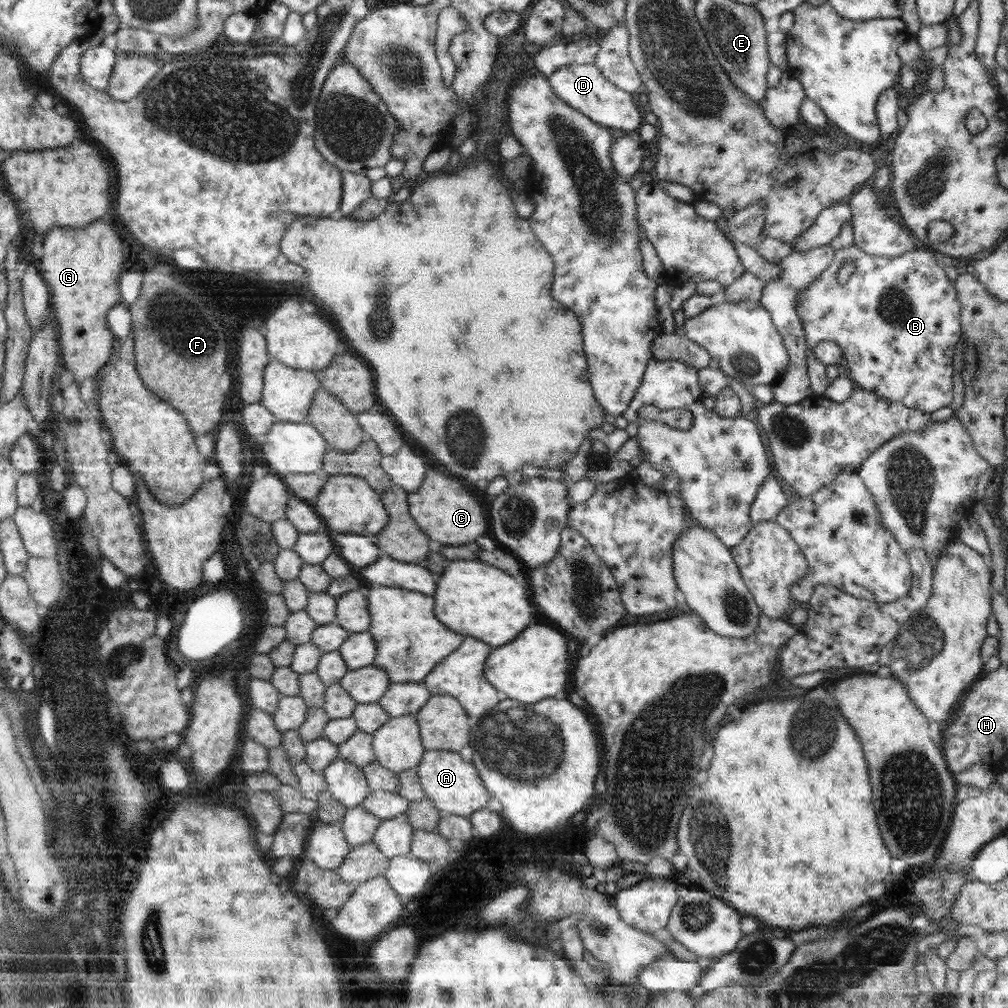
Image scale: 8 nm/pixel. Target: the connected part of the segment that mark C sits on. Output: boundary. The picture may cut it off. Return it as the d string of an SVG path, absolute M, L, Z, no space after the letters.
M426 471L418 490L409 493L408 506L410 516L420 530L432 541L443 545L459 545L472 542L488 530L486 518L480 502L464 490L454 478L446 478L442 472Z

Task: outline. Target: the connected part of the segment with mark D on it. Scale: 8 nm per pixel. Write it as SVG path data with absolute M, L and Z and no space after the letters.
M595 64L566 65L556 69L549 77L549 83L558 99L566 102L598 125L635 134L645 122L644 113L637 105L636 96L617 86L601 73Z

